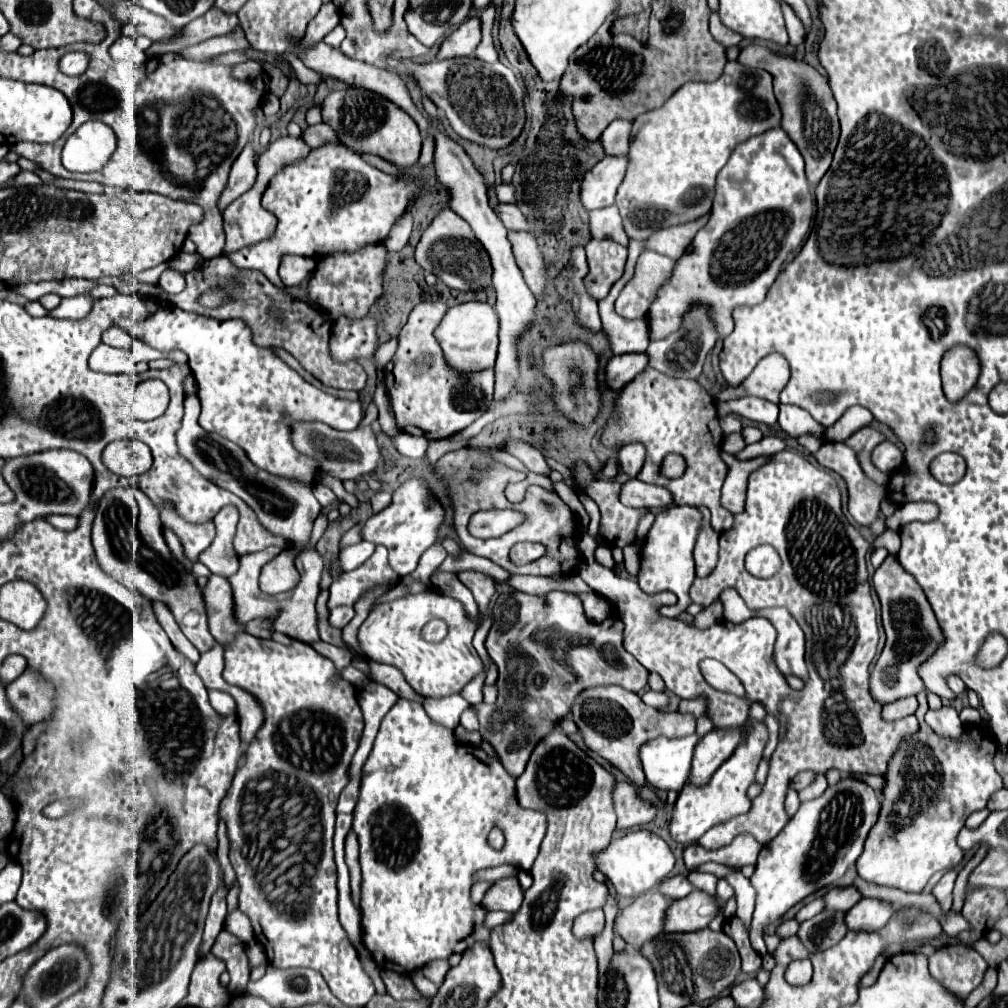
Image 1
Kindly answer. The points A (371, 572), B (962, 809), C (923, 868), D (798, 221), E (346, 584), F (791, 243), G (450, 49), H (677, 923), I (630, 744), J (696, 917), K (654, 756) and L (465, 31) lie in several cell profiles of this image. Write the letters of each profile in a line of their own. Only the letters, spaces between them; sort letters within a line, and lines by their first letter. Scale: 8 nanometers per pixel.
A E
B C
D F
G L
H J
I
K

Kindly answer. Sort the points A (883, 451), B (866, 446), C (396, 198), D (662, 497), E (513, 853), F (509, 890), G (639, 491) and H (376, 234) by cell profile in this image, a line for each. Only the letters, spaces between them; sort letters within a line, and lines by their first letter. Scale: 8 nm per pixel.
A
B
C H
D G
E
F

